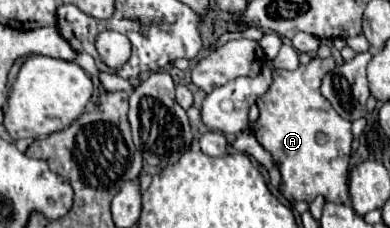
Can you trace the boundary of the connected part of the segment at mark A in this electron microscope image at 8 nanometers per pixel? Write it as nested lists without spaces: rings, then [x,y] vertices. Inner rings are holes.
[[[311,59],[309,65],[299,65],[295,71],[273,71],[271,89],[257,99],[259,119],[253,125],[255,139],[267,149],[283,177],[281,193],[287,201],[311,203],[321,191],[333,203],[347,203],[349,153],[351,153],[351,121],[345,121],[331,109],[331,103],[321,95],[321,79],[335,67],[335,59]],[[323,131],[327,143],[319,145],[315,135]]]

